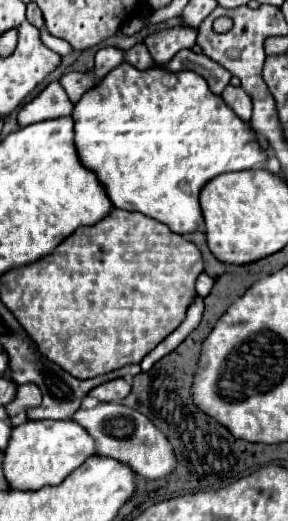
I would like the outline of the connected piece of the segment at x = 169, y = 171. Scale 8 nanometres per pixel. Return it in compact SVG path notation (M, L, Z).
M122 63L120 67L116 67L114 71L110 71L104 79L100 79L92 89L88 89L88 91L82 95L82 99L76 103L76 107L70 103L66 91L64 91L58 83L52 81L38 97L34 97L32 101L28 101L28 103L22 105L22 109L18 111L18 123L20 123L20 127L26 127L26 125L32 125L32 123L40 123L40 121L48 121L48 119L58 119L58 117L68 117L68 115L72 115L72 119L74 119L76 149L78 149L80 161L84 163L84 167L92 169L92 171L98 175L100 183L104 183L106 193L108 193L108 197L112 199L114 207L126 209L126 211L140 211L140 213L144 213L146 217L152 217L152 219L156 219L156 221L168 225L170 231L180 233L180 235L184 235L184 233L194 233L194 231L198 231L200 225L204 223L198 197L200 197L200 191L204 189L204 185L206 185L210 179L214 179L214 177L218 177L218 175L222 175L222 173L228 173L228 171L242 171L242 169L254 169L254 167L260 169L260 167L264 167L266 161L268 161L268 153L266 153L266 149L258 143L258 133L252 129L252 125L250 125L248 121L240 119L230 107L226 107L226 103L222 101L222 97L220 97L220 95L214 95L214 93L210 91L207 82L204 81L198 73L194 73L194 71L178 71L178 73L174 73L174 71L168 71L168 69L164 69L164 67L152 67L152 69L140 71L140 69L136 69L136 67L128 65L128 63Z

